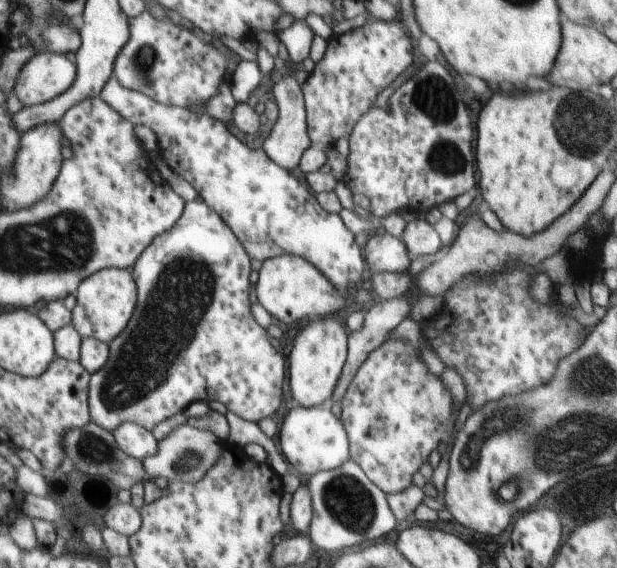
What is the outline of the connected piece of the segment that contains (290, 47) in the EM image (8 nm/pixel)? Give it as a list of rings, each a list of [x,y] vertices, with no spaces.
[[[305,20],[293,22],[289,28],[277,33],[278,39],[285,44],[288,59],[295,63],[309,61],[314,35]]]

